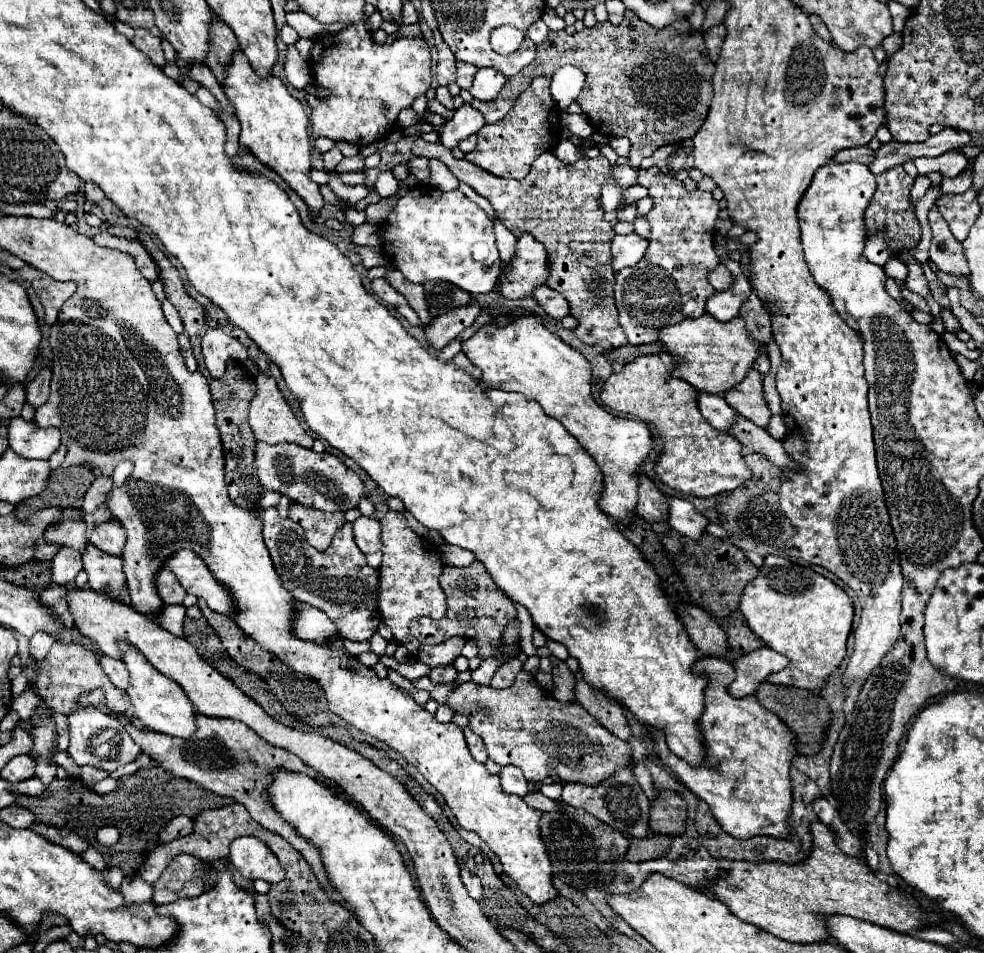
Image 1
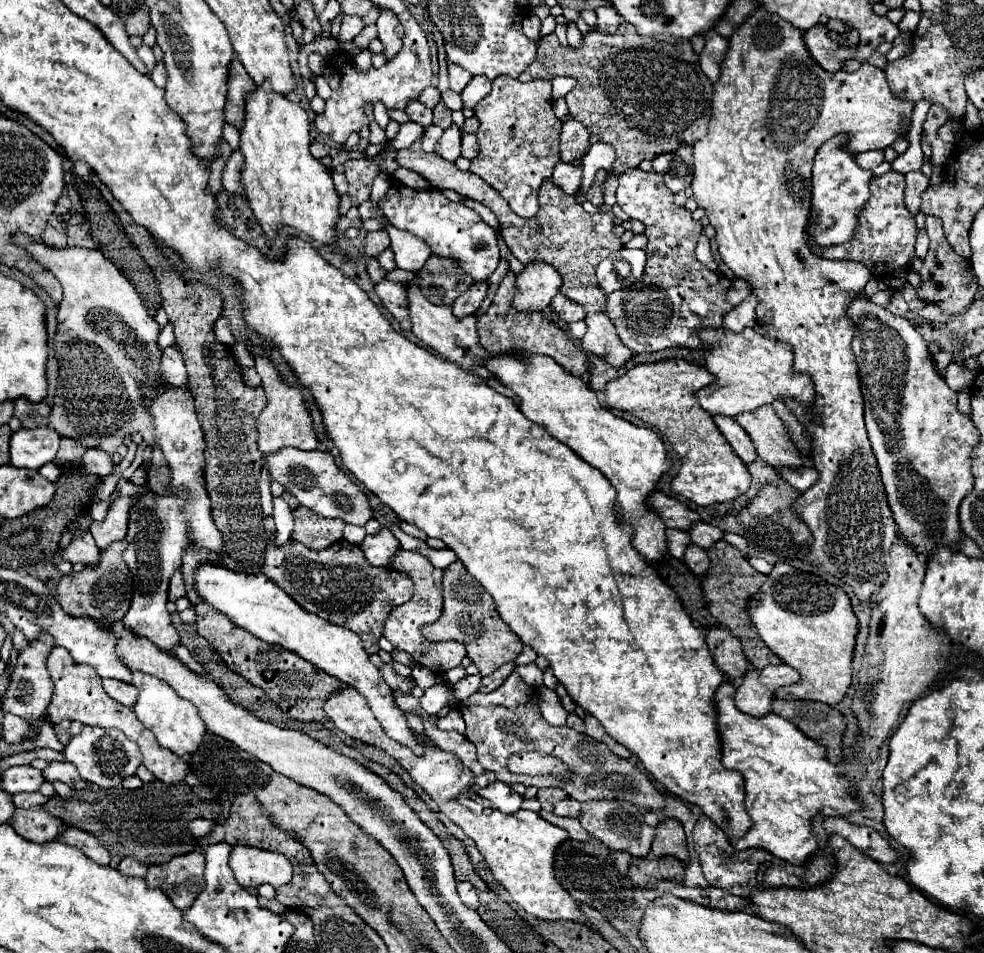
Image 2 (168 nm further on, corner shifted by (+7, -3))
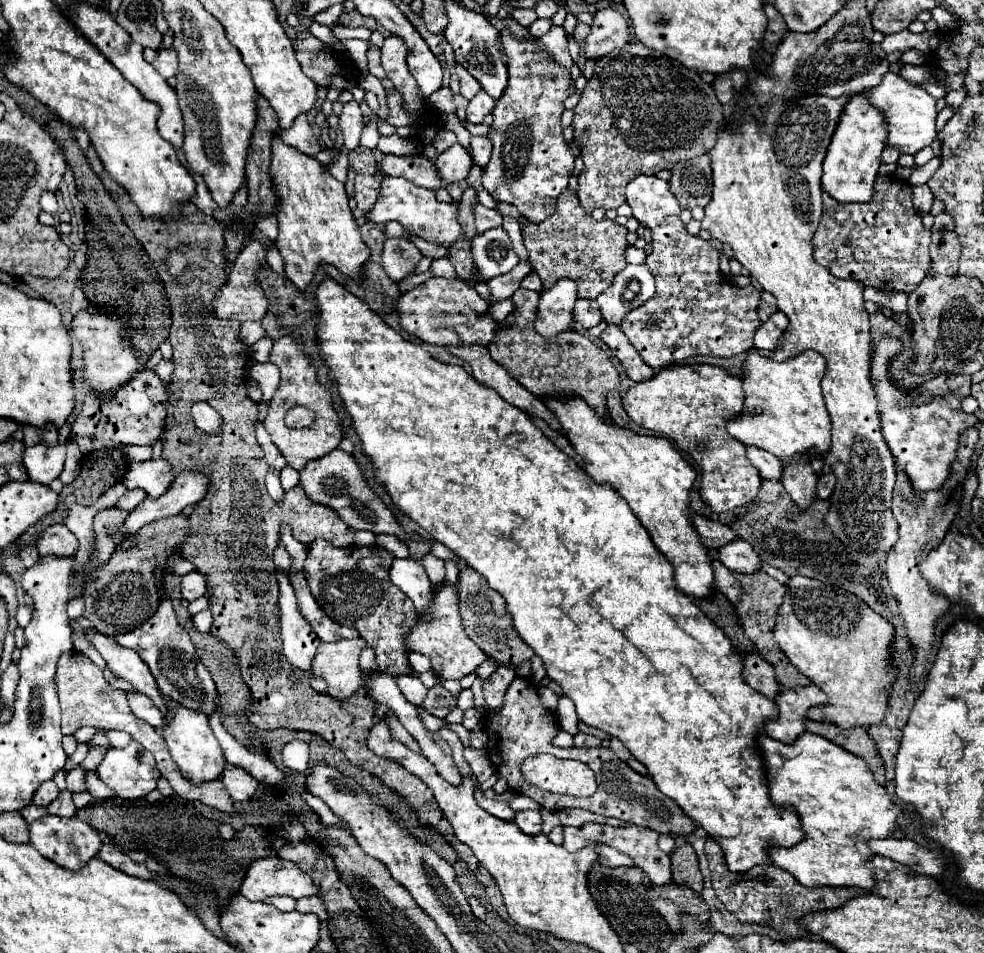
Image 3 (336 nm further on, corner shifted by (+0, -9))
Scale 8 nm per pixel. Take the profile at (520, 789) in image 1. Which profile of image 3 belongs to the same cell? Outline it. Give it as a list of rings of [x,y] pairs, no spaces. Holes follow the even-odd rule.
[[[540,810],[516,812],[516,824],[524,834],[536,836],[542,832],[542,812]]]

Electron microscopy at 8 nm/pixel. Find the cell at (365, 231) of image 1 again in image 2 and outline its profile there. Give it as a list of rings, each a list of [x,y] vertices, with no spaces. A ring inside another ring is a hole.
[[[385,230],[367,232],[363,244],[365,244],[365,254],[367,256],[377,256],[377,254],[381,254],[389,246],[389,234]]]

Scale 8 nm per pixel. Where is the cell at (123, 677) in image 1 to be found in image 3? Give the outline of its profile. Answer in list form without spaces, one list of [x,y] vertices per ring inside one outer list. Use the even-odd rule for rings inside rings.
[[[134,692],[134,694],[128,694],[128,702],[130,702],[132,712],[134,712],[138,718],[146,720],[148,724],[152,724],[154,728],[160,728],[160,726],[164,724],[164,716],[160,714],[160,710],[154,706],[154,702],[152,702],[150,698]]]

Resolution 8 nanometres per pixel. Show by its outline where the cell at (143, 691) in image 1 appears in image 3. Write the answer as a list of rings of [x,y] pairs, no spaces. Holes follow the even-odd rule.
[[[164,698],[164,702],[174,708],[174,718],[172,722],[164,722],[162,736],[170,748],[170,754],[174,758],[174,762],[178,764],[180,772],[184,774],[184,778],[188,778],[192,784],[204,784],[204,782],[212,782],[218,780],[222,776],[222,770],[226,768],[226,758],[222,754],[222,748],[218,744],[218,740],[212,734],[212,728],[208,726],[208,718],[204,718],[204,714],[194,714],[192,710],[184,708],[184,706],[174,706],[172,700]]]

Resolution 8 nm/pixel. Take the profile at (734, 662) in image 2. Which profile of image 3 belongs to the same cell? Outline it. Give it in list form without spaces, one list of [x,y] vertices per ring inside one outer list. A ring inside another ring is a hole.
[[[756,652],[744,656],[744,678],[754,690],[770,700],[776,700],[776,696],[780,694],[780,684],[776,682],[774,668]]]

